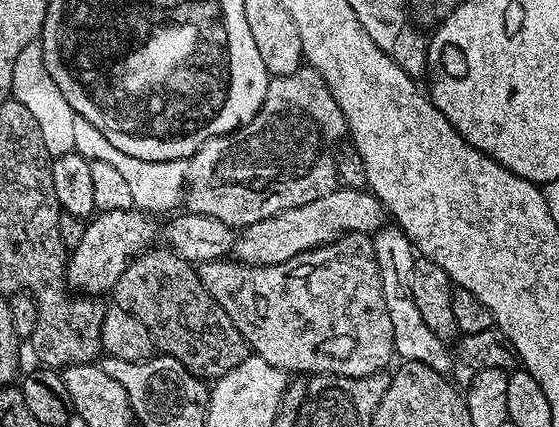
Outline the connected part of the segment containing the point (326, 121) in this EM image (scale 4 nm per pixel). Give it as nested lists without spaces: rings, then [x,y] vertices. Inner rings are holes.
[[[304,65],[300,69],[296,69],[296,73],[273,76],[266,85],[264,105],[260,105],[258,112],[250,116],[249,123],[242,124],[237,131],[231,131],[224,135],[218,135],[215,139],[209,139],[195,155],[189,156],[186,168],[186,190],[184,192],[185,206],[193,214],[216,217],[216,221],[224,221],[224,225],[241,229],[252,225],[256,221],[264,221],[264,217],[272,217],[284,209],[308,205],[308,201],[316,201],[320,197],[332,193],[339,186],[338,159],[334,156],[334,143],[340,142],[342,138],[345,140],[347,135],[344,113],[340,109],[340,105],[336,105],[336,97],[332,97],[324,77],[320,77],[320,73],[315,71],[313,67]]]

